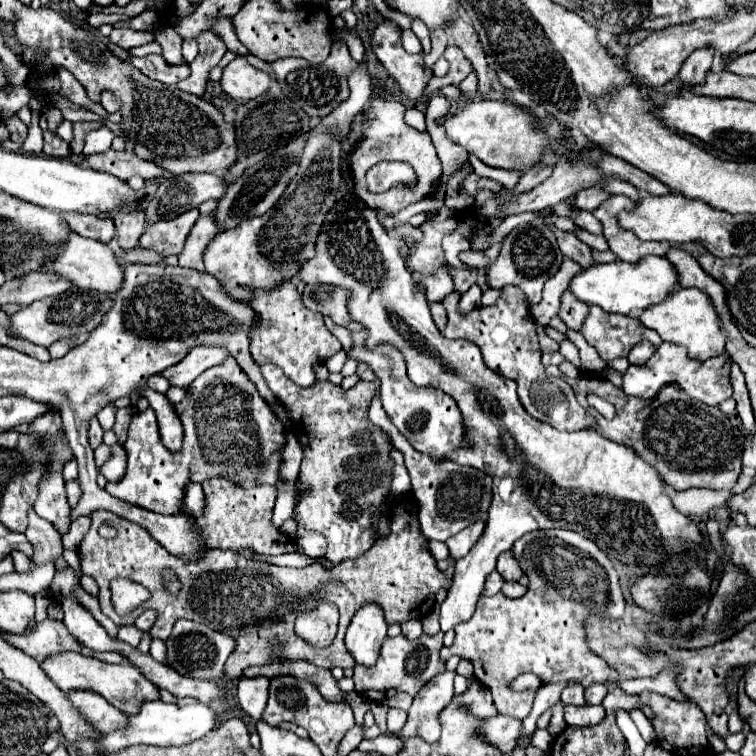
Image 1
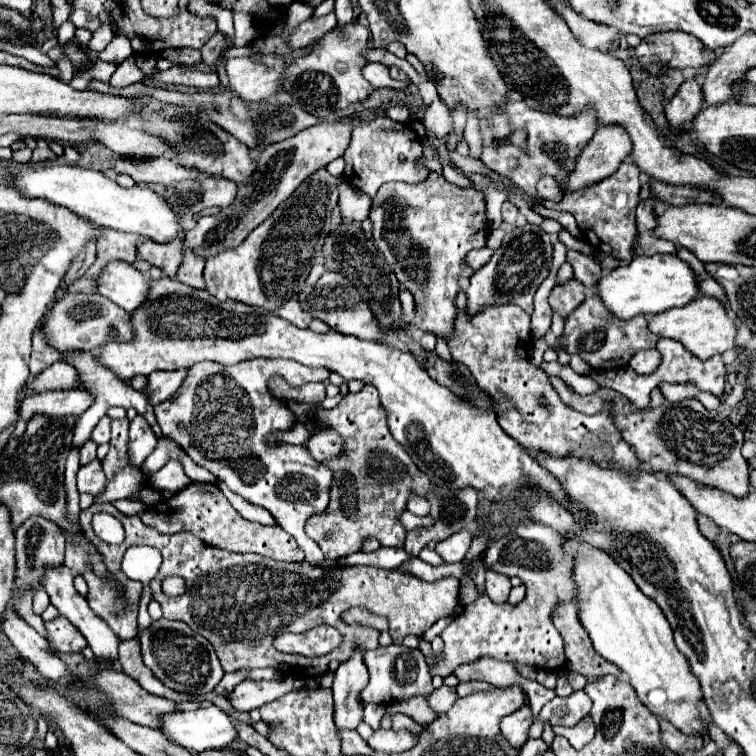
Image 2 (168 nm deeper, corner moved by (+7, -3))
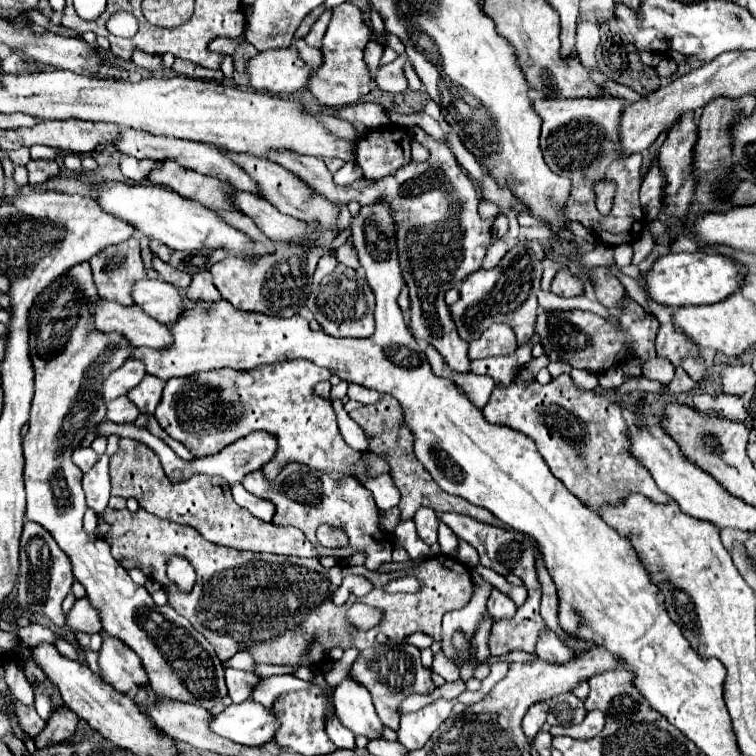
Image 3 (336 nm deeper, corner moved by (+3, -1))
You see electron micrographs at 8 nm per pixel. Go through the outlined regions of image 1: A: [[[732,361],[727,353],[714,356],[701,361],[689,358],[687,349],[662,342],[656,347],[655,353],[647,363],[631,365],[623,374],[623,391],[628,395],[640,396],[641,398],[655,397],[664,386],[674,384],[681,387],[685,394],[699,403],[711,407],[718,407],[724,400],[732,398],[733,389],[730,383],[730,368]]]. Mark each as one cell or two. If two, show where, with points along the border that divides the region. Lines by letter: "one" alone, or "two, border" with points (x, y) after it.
A: one

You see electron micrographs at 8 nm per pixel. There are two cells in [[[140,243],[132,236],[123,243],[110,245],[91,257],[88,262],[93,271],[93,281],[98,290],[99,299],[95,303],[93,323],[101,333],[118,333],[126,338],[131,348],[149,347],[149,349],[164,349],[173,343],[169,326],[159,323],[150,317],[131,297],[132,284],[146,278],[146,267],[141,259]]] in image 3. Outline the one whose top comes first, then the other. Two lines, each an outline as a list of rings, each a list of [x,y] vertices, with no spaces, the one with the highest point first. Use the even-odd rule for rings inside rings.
[[[132,236],[123,243],[110,245],[91,257],[88,262],[99,298],[121,305],[132,305],[132,284],[146,278],[146,267],[141,259],[140,243]]]
[[[97,299],[93,323],[101,333],[118,333],[131,348],[164,349],[173,343],[169,326],[150,317],[138,305],[121,305],[108,299]]]

